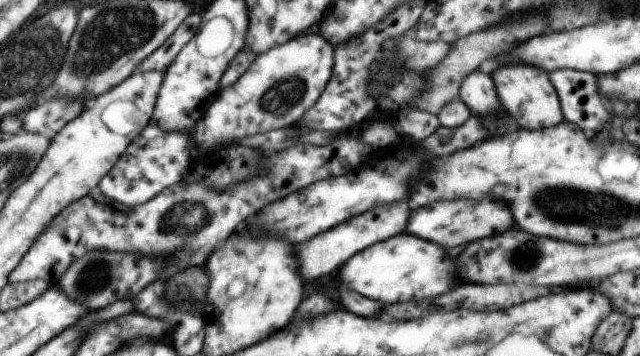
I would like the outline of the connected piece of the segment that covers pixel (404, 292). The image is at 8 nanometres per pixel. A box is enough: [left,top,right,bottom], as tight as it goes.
[340,235,454,303]

